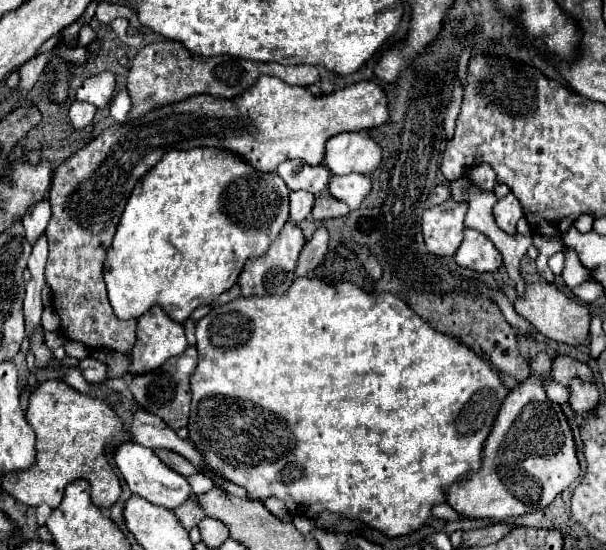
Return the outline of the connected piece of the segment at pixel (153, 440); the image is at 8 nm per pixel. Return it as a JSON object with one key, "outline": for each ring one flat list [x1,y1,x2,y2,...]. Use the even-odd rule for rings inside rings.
{"outline":[[136,409,132,413,132,421,130,421,130,437,150,449,156,447,166,447,170,451,180,453,182,457,190,459,194,463,194,467,206,465,206,461,198,455,198,451,194,451,194,443,190,445,188,439,180,439,162,419,158,419,156,415,150,415,144,409]]}

